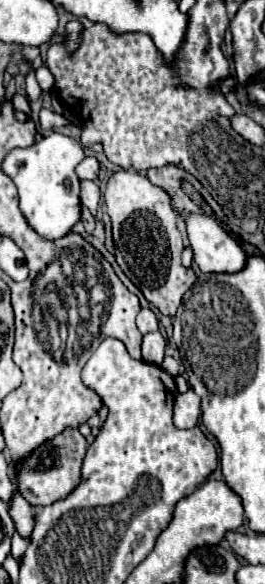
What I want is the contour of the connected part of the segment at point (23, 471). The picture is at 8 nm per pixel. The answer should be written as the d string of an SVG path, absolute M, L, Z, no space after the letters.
M67 429L63 435L57 435L55 439L43 443L43 447L35 449L31 459L27 463L19 465L19 491L23 491L23 497L35 505L51 505L59 499L65 499L75 491L75 487L81 483L81 463L87 451L87 441L77 429Z

